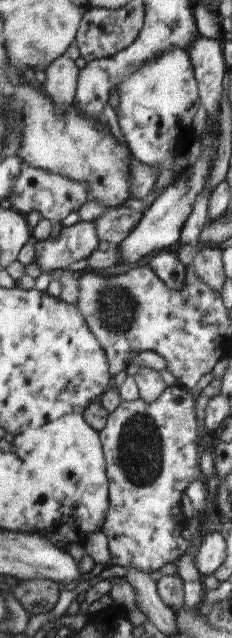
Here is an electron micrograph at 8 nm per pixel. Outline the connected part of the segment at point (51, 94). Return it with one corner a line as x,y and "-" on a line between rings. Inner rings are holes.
59,56
45,71
44,92
63,112
75,101
78,89
79,68
67,56

